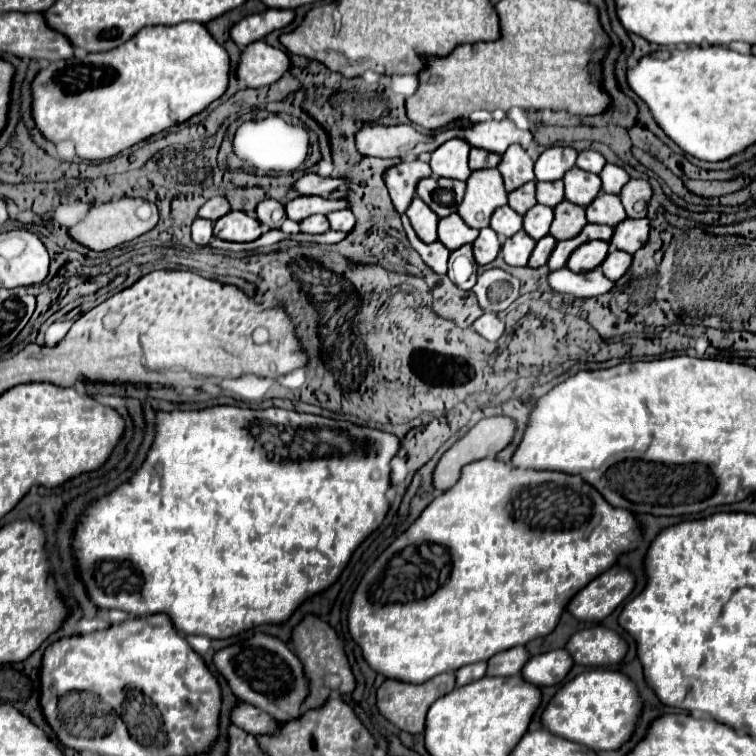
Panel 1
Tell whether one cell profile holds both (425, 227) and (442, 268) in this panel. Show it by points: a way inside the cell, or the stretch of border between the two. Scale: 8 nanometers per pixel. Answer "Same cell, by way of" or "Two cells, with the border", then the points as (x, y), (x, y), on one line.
Two cells, with the border (414, 230), (416, 231), (416, 234), (420, 237), (420, 240), (422, 240), (422, 242), (425, 242), (426, 244), (438, 242)

